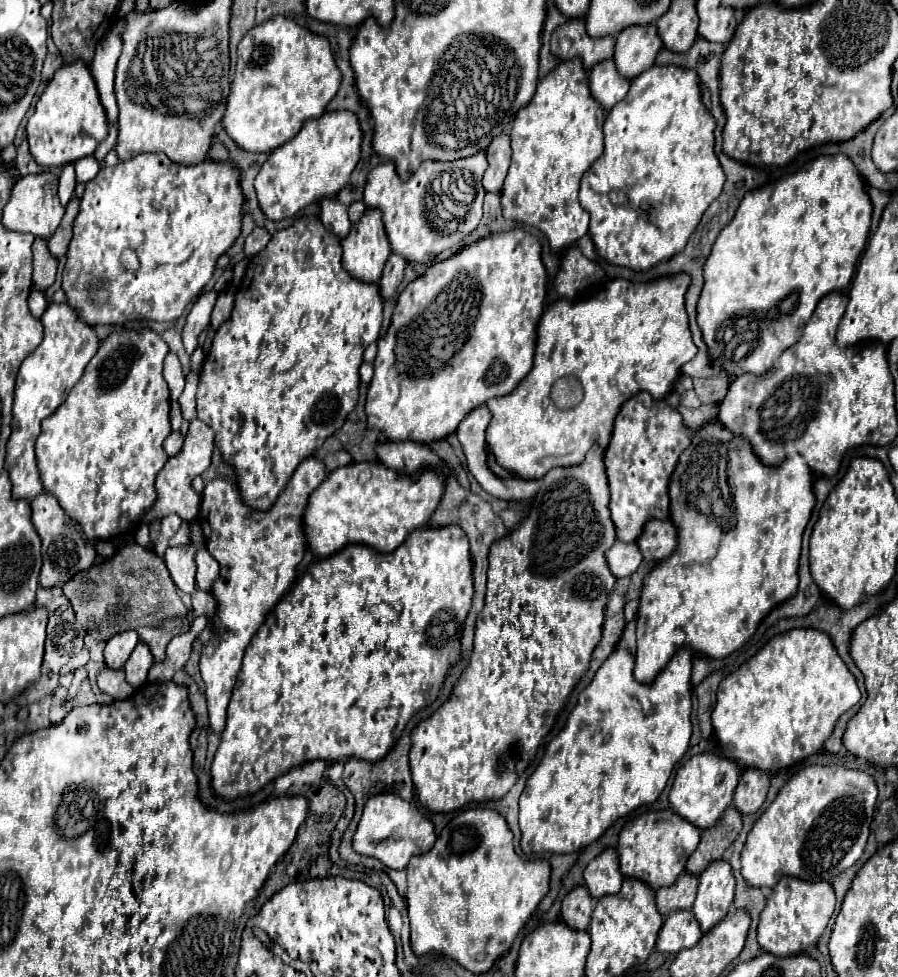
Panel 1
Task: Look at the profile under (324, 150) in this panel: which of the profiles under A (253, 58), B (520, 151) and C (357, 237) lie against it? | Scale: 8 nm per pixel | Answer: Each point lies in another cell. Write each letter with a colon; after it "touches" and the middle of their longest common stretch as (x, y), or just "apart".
A: touches (298, 132)
B: apart
C: apart

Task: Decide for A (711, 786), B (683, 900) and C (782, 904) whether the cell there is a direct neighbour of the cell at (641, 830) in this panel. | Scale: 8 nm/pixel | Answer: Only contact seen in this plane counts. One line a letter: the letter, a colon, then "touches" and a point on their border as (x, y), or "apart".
A: touches (685, 818)
B: touches (670, 884)
C: apart

